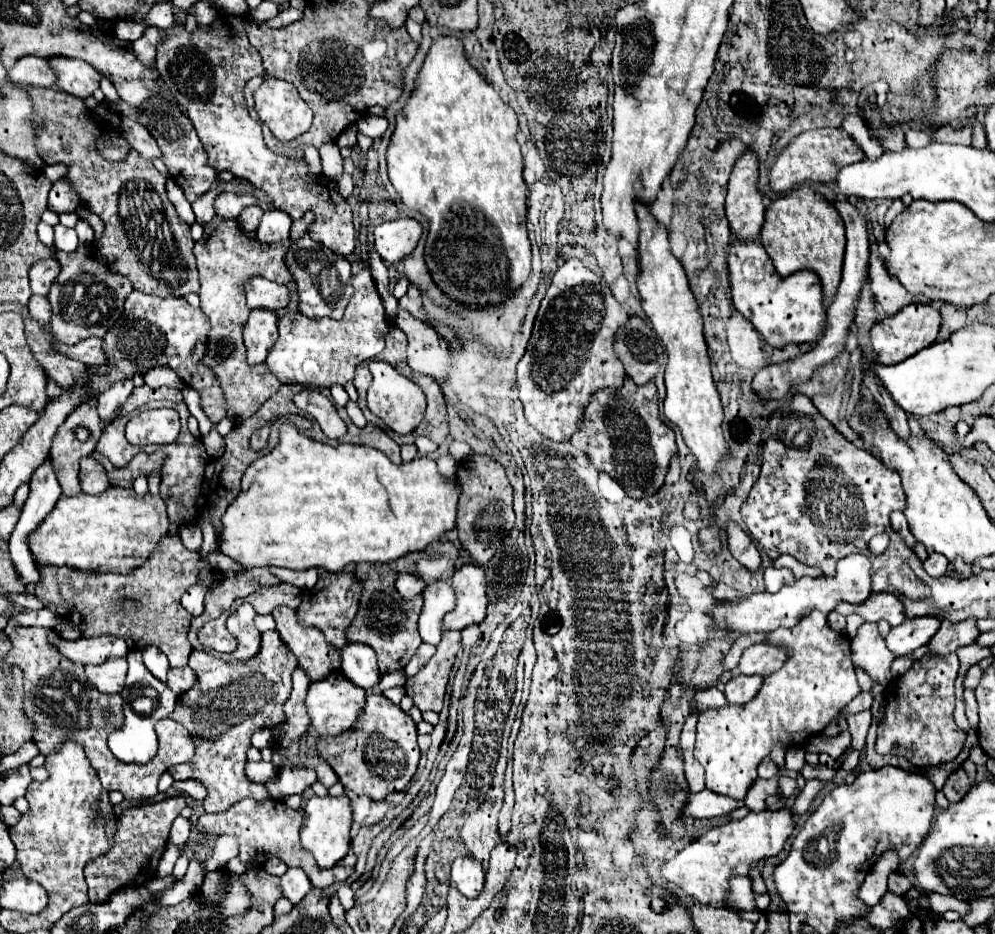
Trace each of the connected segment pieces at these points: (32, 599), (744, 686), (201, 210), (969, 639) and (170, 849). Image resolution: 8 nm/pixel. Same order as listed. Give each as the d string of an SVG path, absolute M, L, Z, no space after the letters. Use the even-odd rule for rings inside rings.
M28 593L24 594L7 594L7 598L16 604L19 604L25 608L29 609L43 609L44 605L40 599L38 599L34 595L30 595Z
M734 673L732 679L724 685L724 695L728 699L728 703L746 703L750 701L758 689L762 687L762 677L760 675L742 675L742 673Z
M210 189L206 195L202 195L200 199L196 199L196 201L192 203L192 209L194 209L194 213L196 213L196 223L200 223L202 227L206 227L206 225L212 221L212 217L214 217L212 201L214 201L214 197L216 197L218 193L220 193L218 189Z
M966 619L956 625L942 621L940 629L936 631L936 635L930 639L930 643L926 647L928 647L928 653L948 655L948 653L954 653L958 647L972 645L976 641L976 637L978 637L976 619Z
M168 843L168 845L166 845L164 855L162 855L160 863L158 863L158 877L168 877L168 875L172 873L172 869L174 869L174 863L176 863L178 855L180 855L180 849Z

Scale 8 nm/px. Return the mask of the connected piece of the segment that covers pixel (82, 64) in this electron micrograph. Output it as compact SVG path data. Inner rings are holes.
M50 57L48 59L50 69L56 77L56 87L60 91L66 91L74 97L86 99L92 95L94 89L98 89L100 73L94 71L86 61L82 59L64 59L64 57Z

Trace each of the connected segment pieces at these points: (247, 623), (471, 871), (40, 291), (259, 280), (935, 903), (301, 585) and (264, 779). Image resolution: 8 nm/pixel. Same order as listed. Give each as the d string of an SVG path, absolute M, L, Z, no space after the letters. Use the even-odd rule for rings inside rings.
M243 603L226 621L228 631L237 639L236 651L222 654L222 659L246 660L260 651L260 632L254 627L256 612L252 605Z
M458 857L452 863L452 885L466 897L478 897L484 885L484 871L472 857Z
M54 257L40 259L30 267L30 287L36 295L48 295L52 281L58 277L60 265Z
M250 277L244 283L248 307L266 307L278 311L288 303L288 287L264 277Z
M929 893L928 895L930 909L937 914L943 914L946 911L957 911L961 916L966 915L968 903L956 899L954 895L940 895L937 893Z
M268 567L268 571L278 577L284 583L290 583L298 589L312 589L318 581L318 569L304 569L304 571L292 571L292 569L278 569L278 567Z
M248 761L246 763L246 775L250 781L256 781L256 783L268 783L276 771L274 771L274 765L272 763L264 763L264 761Z

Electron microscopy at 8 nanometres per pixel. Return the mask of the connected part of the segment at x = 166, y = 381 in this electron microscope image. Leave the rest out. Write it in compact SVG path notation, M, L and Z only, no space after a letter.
M154 367L154 369L150 369L150 371L146 371L144 373L144 383L148 385L148 387L152 387L152 389L158 389L158 387L182 387L182 381L180 381L180 377L174 373L174 371L170 371L168 367Z

